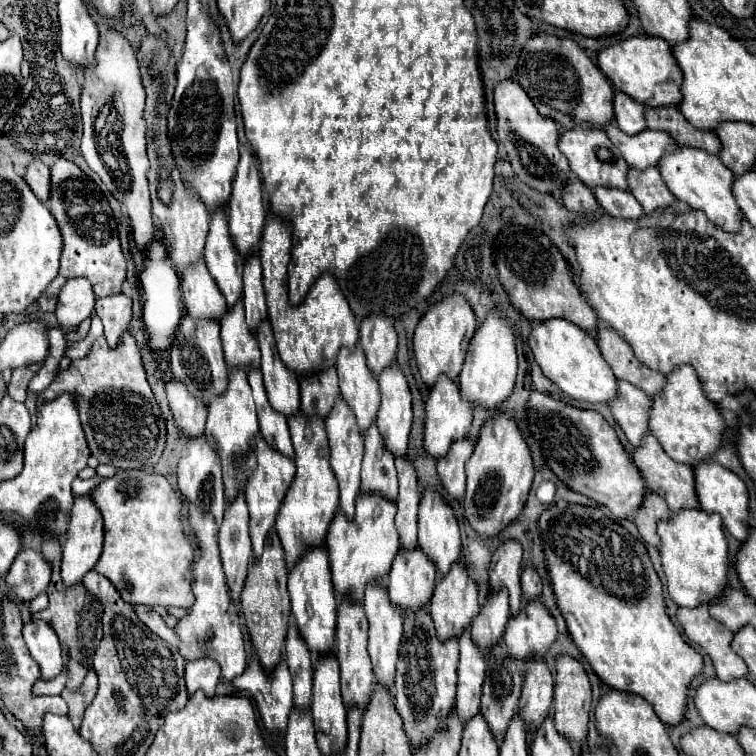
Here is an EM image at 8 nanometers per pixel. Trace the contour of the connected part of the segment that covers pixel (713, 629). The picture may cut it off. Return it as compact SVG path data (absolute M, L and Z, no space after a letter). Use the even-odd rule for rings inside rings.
M698 605L698 609L678 609L676 621L682 625L686 637L710 655L718 679L730 681L748 675L744 661L730 647L732 631L710 617L708 605Z

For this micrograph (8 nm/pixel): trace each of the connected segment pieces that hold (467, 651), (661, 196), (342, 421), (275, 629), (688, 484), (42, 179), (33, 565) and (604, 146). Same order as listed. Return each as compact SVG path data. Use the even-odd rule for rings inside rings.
M464 633L460 639L458 697L456 697L456 713L462 725L466 725L474 715L480 713L484 671L486 671L484 655L474 647L470 633Z
M630 167L628 181L630 181L630 193L640 201L644 213L654 213L656 209L668 209L674 201L674 195L666 189L656 167L648 167L644 171Z
M342 399L336 401L334 409L326 417L326 433L328 433L328 445L330 445L330 467L338 479L340 487L340 511L348 517L354 519L354 503L360 493L360 467L362 467L362 453L364 453L364 441L360 437L358 425L354 421L352 411L346 407Z
M272 531L268 535L268 541L266 541L260 561L250 565L246 587L244 587L242 599L240 599L250 641L256 649L256 657L266 673L272 673L272 669L282 661L282 651L284 651L284 643L286 643L288 621L290 621L290 595L286 589L286 579L288 579L288 571L286 571L286 563L284 563L284 551L282 551L276 531Z
M646 433L646 437L642 439L642 445L636 447L632 451L632 461L638 467L644 483L648 489L662 493L668 507L676 513L684 507L698 507L696 501L696 493L694 493L694 473L690 465L682 465L678 461L674 461L670 455L666 455L666 451L662 449L662 445L658 443L658 439L652 433Z
M32 161L26 167L24 181L30 185L30 189L34 191L34 195L38 197L38 201L46 203L48 191L50 191L50 169L42 161Z
M22 549L6 573L6 585L14 589L20 603L32 601L46 591L50 583L50 567L44 557L32 549Z
M580 123L574 129L560 131L558 139L558 149L562 155L568 159L570 169L576 173L576 177L588 185L588 187L618 187L618 189L628 189L626 185L626 173L628 173L628 163L622 161L622 155L618 149L610 143L606 133L602 129L594 129L588 123Z

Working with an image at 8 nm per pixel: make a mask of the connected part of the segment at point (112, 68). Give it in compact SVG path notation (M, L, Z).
M114 31L100 37L96 49L96 67L84 71L82 87L82 157L88 167L102 179L108 189L114 189L114 197L124 207L132 221L134 241L140 253L146 253L148 245L154 241L154 221L150 215L152 199L148 185L150 161L146 155L146 133L148 125L144 119L146 91L142 85L138 61L130 43Z

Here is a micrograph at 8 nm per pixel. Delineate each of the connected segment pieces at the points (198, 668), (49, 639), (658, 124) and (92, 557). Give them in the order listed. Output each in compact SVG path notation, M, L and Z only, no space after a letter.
M198 659L186 663L186 689L190 695L202 689L206 691L208 697L214 697L218 681L220 681L220 667L216 661Z
M28 621L24 625L24 641L30 649L30 655L40 665L42 681L56 679L64 669L64 661L54 629L50 629L50 625L44 621Z
M674 105L644 107L644 117L646 117L646 127L666 131L680 145L700 147L706 149L708 153L718 153L720 149L718 137L714 137L712 131L694 129Z
M90 495L76 497L72 513L70 513L66 541L62 547L62 583L66 587L74 587L74 585L82 583L84 575L96 567L100 553L102 553L102 515L96 509L96 505L92 503Z

